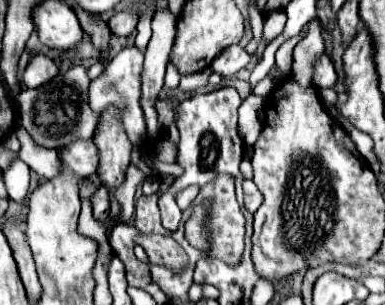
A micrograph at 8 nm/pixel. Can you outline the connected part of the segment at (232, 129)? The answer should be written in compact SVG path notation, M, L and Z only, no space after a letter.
M221 88L221 90L209 92L209 94L195 94L193 98L183 100L175 108L175 122L181 132L177 164L183 168L183 174L159 198L161 220L167 230L177 230L177 226L181 222L181 210L179 210L175 198L183 188L187 188L191 184L199 184L199 188L203 188L219 174L229 174L235 178L237 194L241 194L243 176L239 172L239 162L243 158L243 148L245 148L245 144L239 136L239 130L237 130L237 122L239 122L237 110L239 110L241 102L243 100L235 88Z

